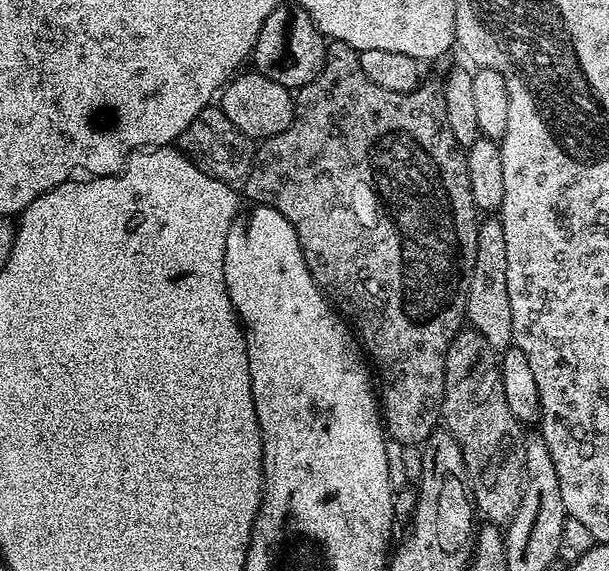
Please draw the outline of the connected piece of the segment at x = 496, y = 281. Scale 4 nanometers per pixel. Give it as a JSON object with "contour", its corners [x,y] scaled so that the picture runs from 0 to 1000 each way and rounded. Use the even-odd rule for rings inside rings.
{"contour":[[[801,380],[785,396],[785,436],[768,508],[767,564],[806,608],[833,611],[842,606],[837,513],[831,513],[831,408],[819,382]]]}

